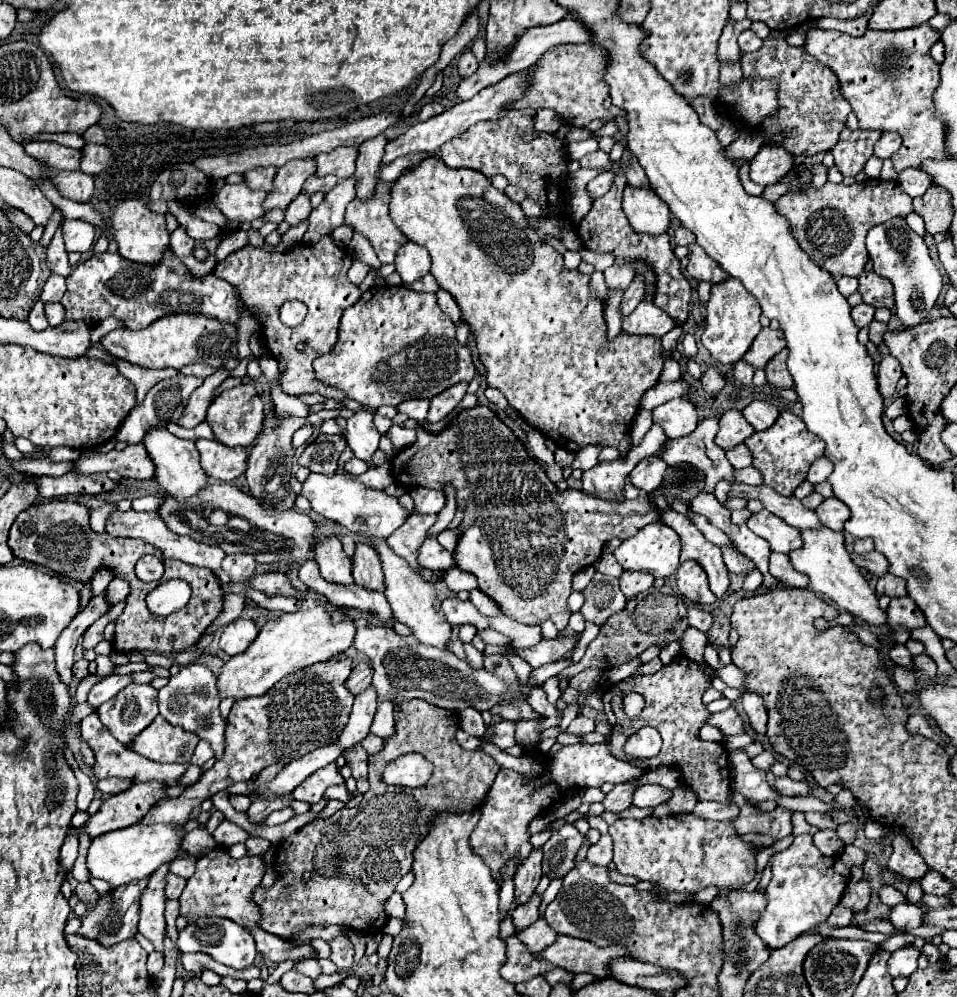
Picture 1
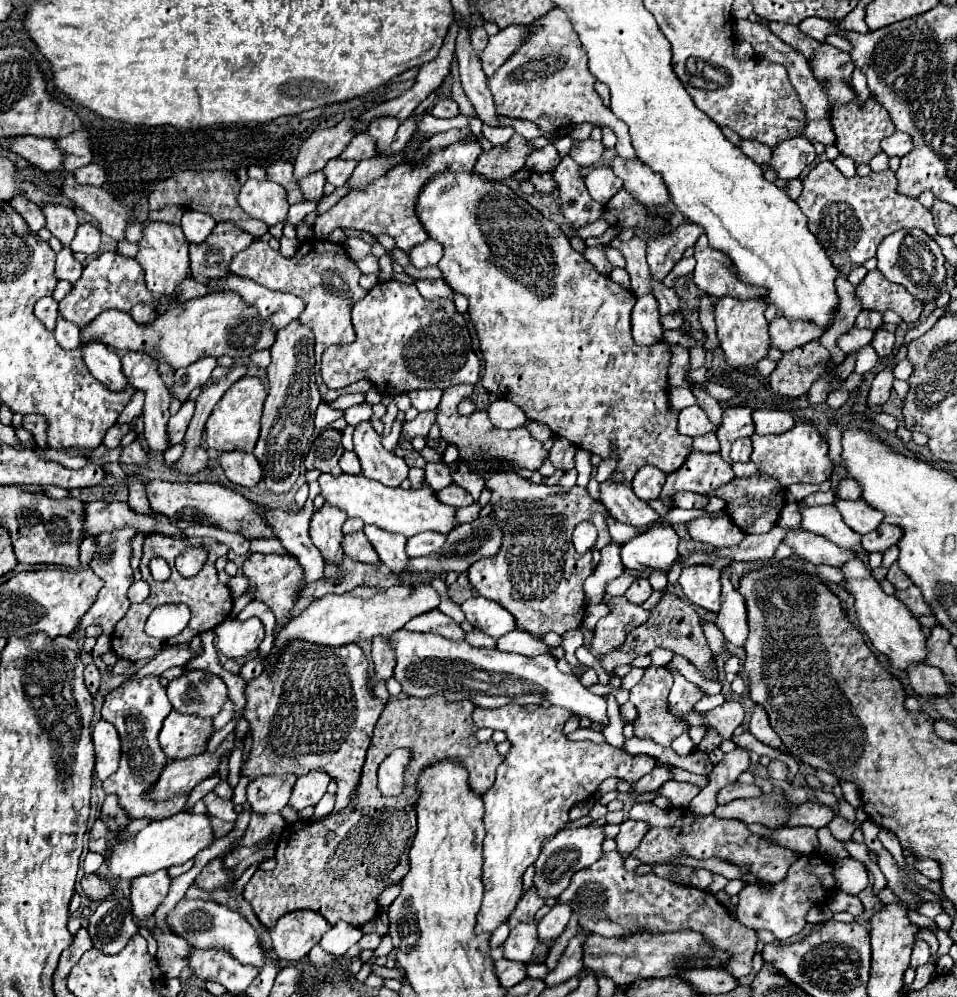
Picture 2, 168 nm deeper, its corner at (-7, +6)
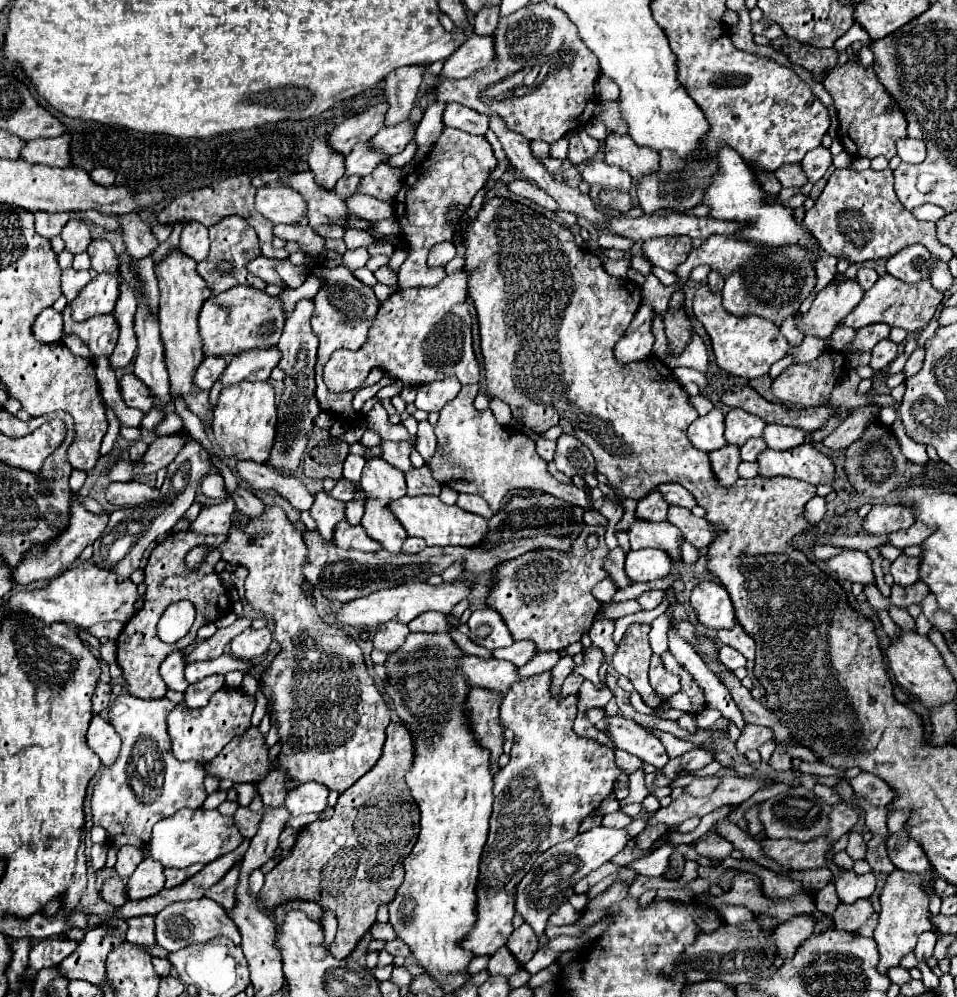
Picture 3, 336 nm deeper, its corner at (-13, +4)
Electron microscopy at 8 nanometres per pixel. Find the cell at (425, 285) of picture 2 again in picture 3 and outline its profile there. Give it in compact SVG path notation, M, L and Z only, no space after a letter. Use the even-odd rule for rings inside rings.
M444 126L434 148L428 158L404 178L402 188L396 198L406 198L406 202L394 202L394 216L402 226L402 236L410 246L410 254L406 264L402 264L398 272L398 288L414 288L414 286L436 286L446 276L444 268L430 268L426 264L428 252L434 244L442 240L452 240L454 224L458 216L448 220L448 212L454 208L458 214L464 212L476 192L484 186L490 172L496 168L498 160L492 152L492 146L484 136L472 136L458 128Z

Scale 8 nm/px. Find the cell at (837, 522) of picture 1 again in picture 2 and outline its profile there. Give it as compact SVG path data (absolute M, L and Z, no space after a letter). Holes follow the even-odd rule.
M862 498L860 500L838 500L836 508L840 510L844 522L858 534L868 534L876 530L884 518L884 514L870 508Z

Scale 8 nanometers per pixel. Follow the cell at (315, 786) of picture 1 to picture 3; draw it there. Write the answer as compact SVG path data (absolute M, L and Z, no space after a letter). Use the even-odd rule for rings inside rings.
M306 782L298 786L296 790L288 792L286 796L286 808L290 816L300 816L300 814L310 814L310 812L324 812L326 810L326 798L328 798L328 788L322 784Z

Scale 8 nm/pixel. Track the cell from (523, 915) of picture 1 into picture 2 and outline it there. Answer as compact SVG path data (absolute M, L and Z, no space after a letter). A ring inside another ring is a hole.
M520 922L520 926L510 930L508 940L504 942L504 958L516 962L530 962L532 952L538 944L538 930L536 922Z

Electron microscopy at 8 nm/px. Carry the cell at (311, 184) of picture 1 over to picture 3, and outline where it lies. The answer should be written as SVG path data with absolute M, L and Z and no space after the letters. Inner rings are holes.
M362 142L346 156L346 174L368 176L382 162L386 162L386 156L382 156L382 152L374 152L370 142Z

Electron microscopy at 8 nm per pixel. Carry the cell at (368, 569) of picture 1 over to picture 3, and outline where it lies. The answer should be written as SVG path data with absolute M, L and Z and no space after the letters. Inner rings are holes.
M342 520L338 522L338 528L334 528L334 544L338 548L354 548L354 550L362 550L362 552L378 552L382 546L372 540L366 530L358 524L358 526L352 526L348 520Z

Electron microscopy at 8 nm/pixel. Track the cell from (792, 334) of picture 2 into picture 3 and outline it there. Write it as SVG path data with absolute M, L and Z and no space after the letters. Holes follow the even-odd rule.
M838 276L838 280L830 282L824 290L820 290L812 302L812 308L806 316L796 316L798 328L806 336L816 336L816 338L828 338L836 326L838 320L842 322L850 310L858 306L862 300L864 290L856 280Z

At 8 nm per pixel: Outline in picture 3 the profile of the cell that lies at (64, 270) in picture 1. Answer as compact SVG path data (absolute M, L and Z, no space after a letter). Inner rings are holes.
M68 268L68 270L62 272L62 294L66 296L68 302L72 302L90 280L92 278L90 278L90 272L88 270Z

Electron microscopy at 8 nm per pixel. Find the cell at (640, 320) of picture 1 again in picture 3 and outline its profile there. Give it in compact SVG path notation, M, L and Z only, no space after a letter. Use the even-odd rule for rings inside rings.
M642 304L634 314L632 324L614 346L614 356L620 364L646 360L652 354L652 316L654 308Z

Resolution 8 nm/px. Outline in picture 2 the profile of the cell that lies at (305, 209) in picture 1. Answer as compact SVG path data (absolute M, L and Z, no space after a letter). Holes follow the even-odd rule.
M322 172L318 174L310 174L306 178L300 180L300 190L304 194L304 200L308 202L318 202L322 198L322 188L326 184L326 178Z

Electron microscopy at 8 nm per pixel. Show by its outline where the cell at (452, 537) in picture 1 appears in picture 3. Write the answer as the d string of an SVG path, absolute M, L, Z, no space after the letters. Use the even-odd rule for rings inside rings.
M374 458L370 462L366 462L366 468L362 472L362 480L360 480L360 490L364 490L366 494L366 510L362 516L362 526L364 530L382 544L382 548L390 550L390 552L400 552L402 550L402 542L406 540L406 530L402 528L402 524L398 522L398 518L390 512L390 504L398 498L402 498L406 494L406 480L404 480L404 472L392 468L388 462L384 462L382 458Z

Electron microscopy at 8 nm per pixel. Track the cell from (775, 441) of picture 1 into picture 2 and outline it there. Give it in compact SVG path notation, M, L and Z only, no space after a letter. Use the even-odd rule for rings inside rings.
M796 422L792 430L784 434L770 434L770 436L752 434L752 444L754 444L752 462L758 466L762 474L776 478L784 488L788 488L794 482L820 484L828 480L832 474L832 462L828 460L828 442L810 422Z

